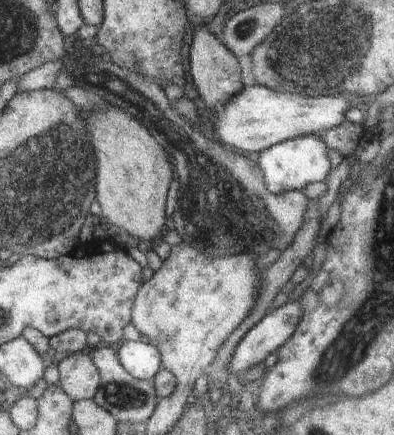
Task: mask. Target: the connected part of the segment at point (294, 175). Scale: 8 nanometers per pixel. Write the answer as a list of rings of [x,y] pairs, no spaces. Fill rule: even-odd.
[[[317,134],[292,138],[292,140],[265,148],[260,151],[257,164],[262,170],[264,184],[266,184],[268,192],[272,192],[272,194],[282,194],[282,192],[292,192],[292,190],[302,191],[302,188],[306,188],[308,184],[325,181],[332,168],[330,150]]]

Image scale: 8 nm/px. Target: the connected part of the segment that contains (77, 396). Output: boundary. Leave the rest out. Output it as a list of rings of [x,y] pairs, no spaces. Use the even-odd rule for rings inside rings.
[[[88,351],[63,358],[57,365],[59,386],[75,400],[92,400],[100,384],[100,372]]]

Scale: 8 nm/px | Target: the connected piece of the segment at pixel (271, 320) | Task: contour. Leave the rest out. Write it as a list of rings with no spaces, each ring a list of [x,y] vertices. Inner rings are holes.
[[[284,301],[281,307],[266,313],[234,348],[228,374],[244,376],[251,367],[264,362],[269,354],[278,350],[294,334],[301,313],[298,301]]]

